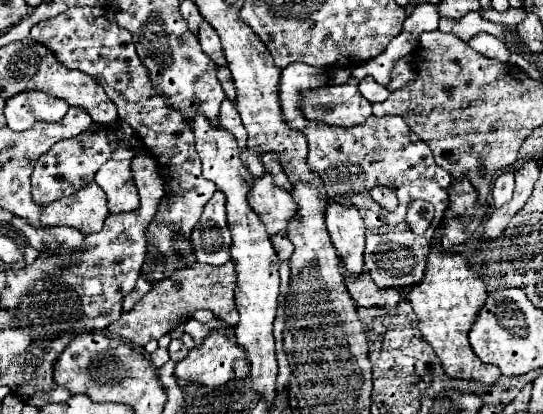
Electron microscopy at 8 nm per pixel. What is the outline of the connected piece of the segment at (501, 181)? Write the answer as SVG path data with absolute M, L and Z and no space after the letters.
M504 170L496 176L494 186L492 186L492 200L494 200L494 208L502 208L514 192L514 172L512 170Z

